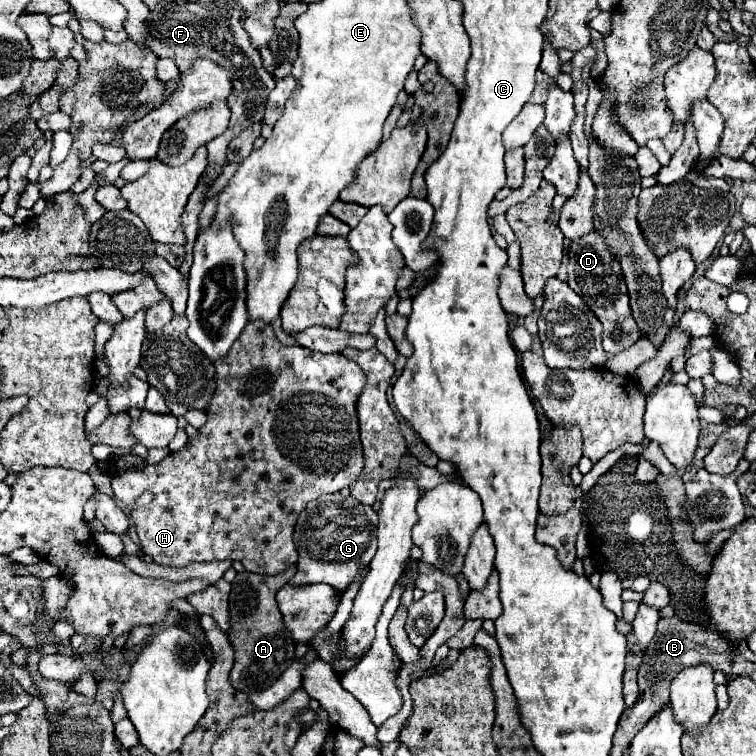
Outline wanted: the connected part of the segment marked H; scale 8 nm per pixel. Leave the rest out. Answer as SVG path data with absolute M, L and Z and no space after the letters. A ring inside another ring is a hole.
M254 320L248 322L238 340L232 344L228 354L220 360L216 360L216 394L212 402L206 408L208 422L200 428L200 436L196 442L188 442L180 452L170 452L162 462L158 464L148 464L142 470L128 470L112 478L112 492L114 498L130 508L132 520L136 524L138 536L140 536L140 546L146 554L154 558L156 564L160 566L174 566L174 568L184 568L190 562L212 562L212 560L240 560L248 572L254 574L280 574L288 566L296 564L298 552L292 540L294 524L298 514L306 508L306 504L322 494L332 494L340 492L342 488L354 484L362 470L364 470L364 454L362 454L362 444L360 444L360 430L358 430L358 414L356 414L356 402L358 396L366 384L366 376L362 368L344 358L342 354L320 354L302 346L284 346L278 342L274 336L274 330L270 324L264 320ZM142 492L152 492L152 502L146 506L134 506L136 500L142 496Z

